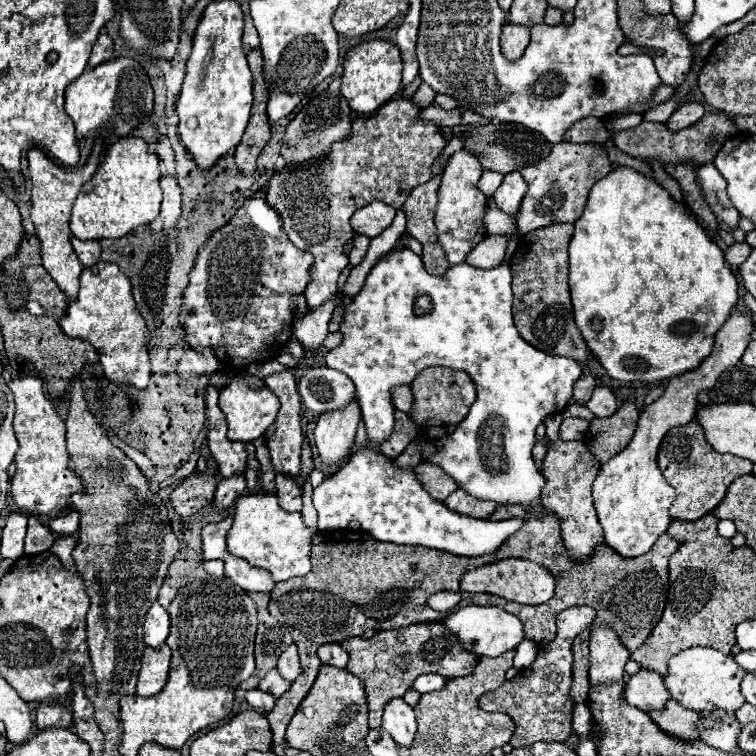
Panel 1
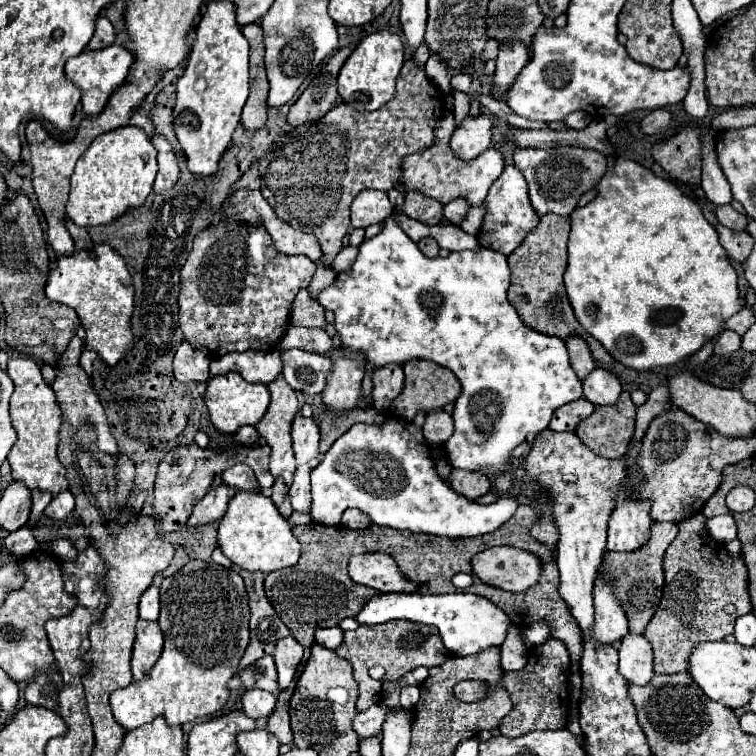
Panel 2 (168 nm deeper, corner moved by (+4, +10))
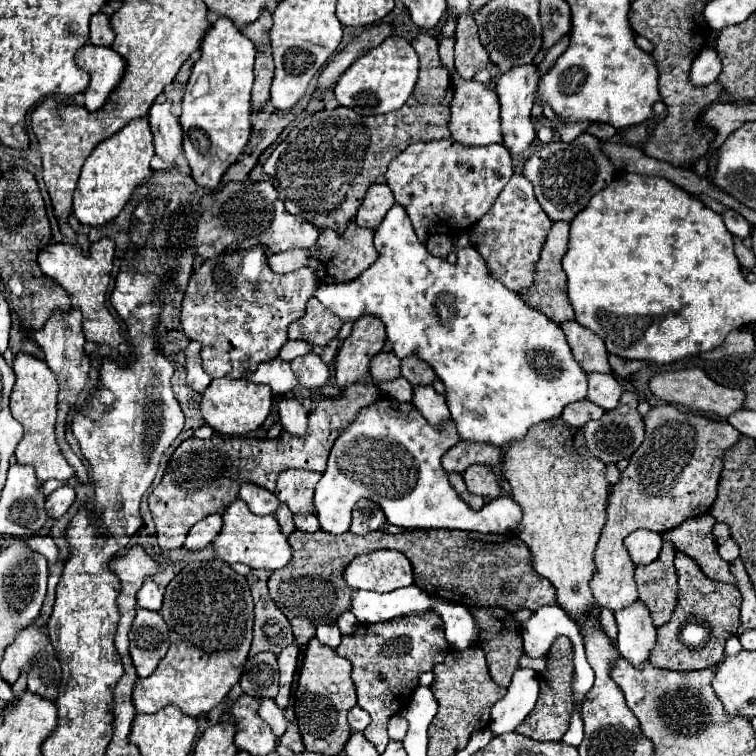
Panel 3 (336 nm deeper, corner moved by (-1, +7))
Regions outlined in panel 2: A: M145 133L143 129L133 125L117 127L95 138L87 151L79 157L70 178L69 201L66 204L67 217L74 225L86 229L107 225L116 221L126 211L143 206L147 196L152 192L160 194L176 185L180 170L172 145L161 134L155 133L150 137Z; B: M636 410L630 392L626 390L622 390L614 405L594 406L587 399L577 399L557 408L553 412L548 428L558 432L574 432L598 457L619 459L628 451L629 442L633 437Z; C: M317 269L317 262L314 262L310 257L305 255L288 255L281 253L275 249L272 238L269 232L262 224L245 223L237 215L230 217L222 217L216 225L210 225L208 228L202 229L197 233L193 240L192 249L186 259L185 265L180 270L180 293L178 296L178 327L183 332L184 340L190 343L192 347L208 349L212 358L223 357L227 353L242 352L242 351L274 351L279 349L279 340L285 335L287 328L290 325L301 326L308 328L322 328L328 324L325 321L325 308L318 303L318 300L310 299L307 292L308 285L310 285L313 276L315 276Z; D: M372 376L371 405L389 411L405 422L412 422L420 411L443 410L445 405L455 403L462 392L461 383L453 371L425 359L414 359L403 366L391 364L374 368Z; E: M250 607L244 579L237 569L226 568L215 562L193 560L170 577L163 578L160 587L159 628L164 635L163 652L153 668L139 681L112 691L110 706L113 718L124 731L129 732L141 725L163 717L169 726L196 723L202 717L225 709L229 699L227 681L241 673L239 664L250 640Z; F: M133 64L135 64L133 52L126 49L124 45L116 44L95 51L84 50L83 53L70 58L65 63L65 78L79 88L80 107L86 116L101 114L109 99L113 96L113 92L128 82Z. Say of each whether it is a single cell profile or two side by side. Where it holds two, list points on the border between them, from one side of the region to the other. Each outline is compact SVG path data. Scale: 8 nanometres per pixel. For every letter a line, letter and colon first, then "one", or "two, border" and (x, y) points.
A: two, border (151, 137), (151, 144), (156, 149), (157, 162), (152, 191)
B: two, border (595, 406), (576, 426), (574, 432)
C: two, border (305, 288), (301, 288), (294, 296), (289, 310), (290, 324)
D: two, border (402, 366), (403, 385), (400, 393), (391, 402), (389, 410)
E: one
F: one

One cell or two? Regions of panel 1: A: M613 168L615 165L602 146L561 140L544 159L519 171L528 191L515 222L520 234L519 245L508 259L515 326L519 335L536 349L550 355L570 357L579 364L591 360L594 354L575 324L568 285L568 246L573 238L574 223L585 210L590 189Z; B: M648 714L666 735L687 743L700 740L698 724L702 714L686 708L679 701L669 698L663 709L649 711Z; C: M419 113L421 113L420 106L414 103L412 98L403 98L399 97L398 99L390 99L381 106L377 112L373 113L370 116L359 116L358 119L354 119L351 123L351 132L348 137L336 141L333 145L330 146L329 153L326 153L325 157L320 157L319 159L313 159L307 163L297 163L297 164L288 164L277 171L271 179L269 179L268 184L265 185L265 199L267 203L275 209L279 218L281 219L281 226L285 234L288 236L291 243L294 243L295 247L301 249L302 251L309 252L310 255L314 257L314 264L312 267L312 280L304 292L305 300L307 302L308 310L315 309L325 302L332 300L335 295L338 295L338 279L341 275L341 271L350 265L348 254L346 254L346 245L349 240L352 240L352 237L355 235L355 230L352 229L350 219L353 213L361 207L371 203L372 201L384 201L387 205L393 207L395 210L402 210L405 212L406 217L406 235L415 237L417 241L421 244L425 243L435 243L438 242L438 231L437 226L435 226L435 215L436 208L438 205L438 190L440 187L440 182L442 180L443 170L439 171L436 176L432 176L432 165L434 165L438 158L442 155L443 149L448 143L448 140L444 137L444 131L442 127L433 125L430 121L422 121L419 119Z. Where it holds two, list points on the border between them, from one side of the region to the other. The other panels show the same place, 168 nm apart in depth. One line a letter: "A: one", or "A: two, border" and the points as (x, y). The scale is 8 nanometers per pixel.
A: two, border (573, 224), (567, 221), (552, 222), (520, 236)
B: one
C: two, border (432, 178), (417, 184), (410, 191), (401, 208)

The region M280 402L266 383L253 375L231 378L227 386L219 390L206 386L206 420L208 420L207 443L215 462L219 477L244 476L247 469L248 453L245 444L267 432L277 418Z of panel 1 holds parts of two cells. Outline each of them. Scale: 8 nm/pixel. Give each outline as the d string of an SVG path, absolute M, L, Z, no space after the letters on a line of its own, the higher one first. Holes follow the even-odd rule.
M253 375L231 378L231 382L220 389L218 405L220 411L225 415L227 438L242 443L255 441L259 437L263 438L263 434L277 418L280 408L279 399L273 391L266 387L266 383L262 379L253 377Z
M206 386L206 420L209 421L206 442L217 462L219 477L244 476L248 461L246 443L227 438L225 415L218 405L219 393L219 388Z

